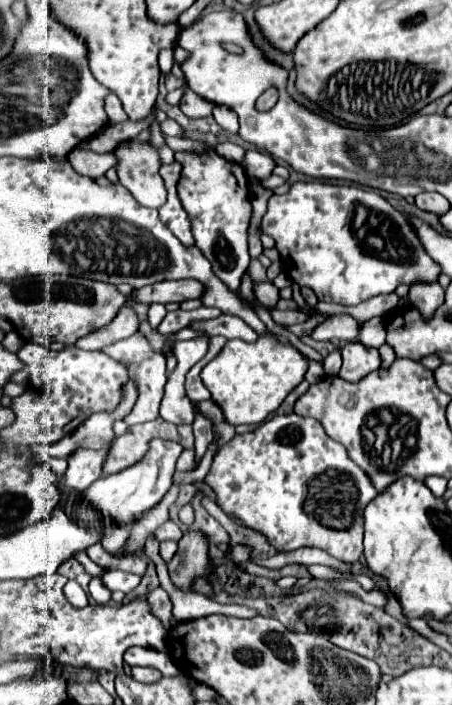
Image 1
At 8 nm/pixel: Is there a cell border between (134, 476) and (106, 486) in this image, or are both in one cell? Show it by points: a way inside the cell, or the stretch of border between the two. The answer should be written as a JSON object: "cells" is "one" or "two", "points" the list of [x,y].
{"cells":"one","points":[[120,484]]}

